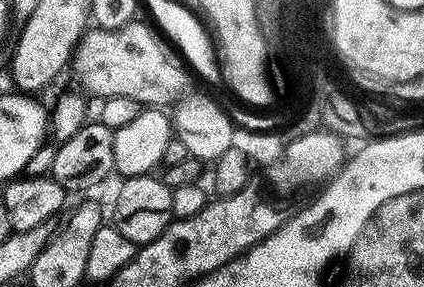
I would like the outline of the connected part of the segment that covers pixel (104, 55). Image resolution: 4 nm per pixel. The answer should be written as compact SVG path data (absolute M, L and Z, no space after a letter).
M135 21L119 31L86 31L73 55L72 72L78 77L78 83L83 87L81 90L87 96L95 95L98 101L128 97L146 109L166 109L169 103L177 104L187 94L186 86L192 80L192 75L182 56L149 22L146 23Z

